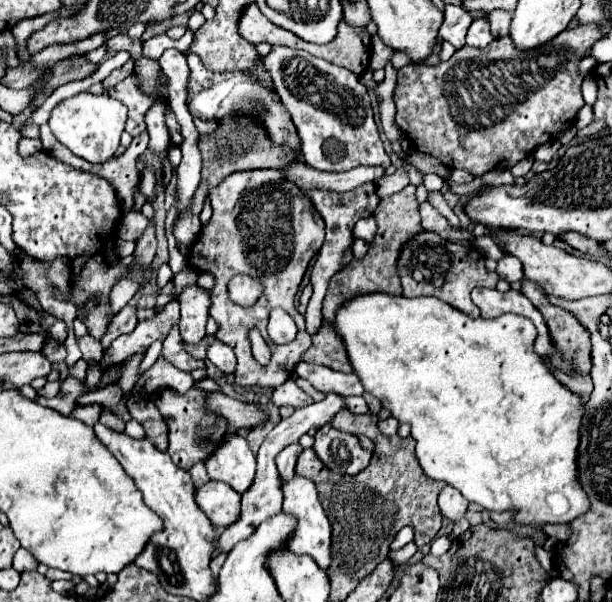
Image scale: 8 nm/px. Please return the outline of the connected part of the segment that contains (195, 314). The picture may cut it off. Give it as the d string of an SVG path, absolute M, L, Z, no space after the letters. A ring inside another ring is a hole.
M198 285L184 287L178 295L180 303L180 331L188 345L196 345L206 335L206 321L210 315L210 293Z

